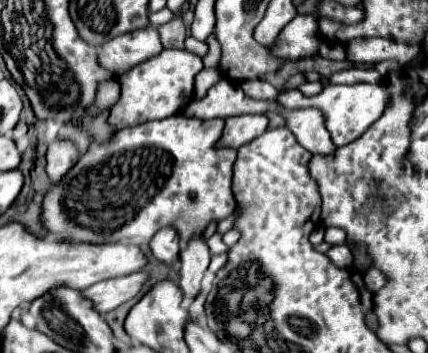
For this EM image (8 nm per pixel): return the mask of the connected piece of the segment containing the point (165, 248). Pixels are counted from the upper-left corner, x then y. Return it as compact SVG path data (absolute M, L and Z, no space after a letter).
M163 227L159 229L151 241L149 241L149 247L153 251L153 255L171 265L171 261L179 259L179 251L181 251L181 245L179 245L179 233L175 231L175 227Z

